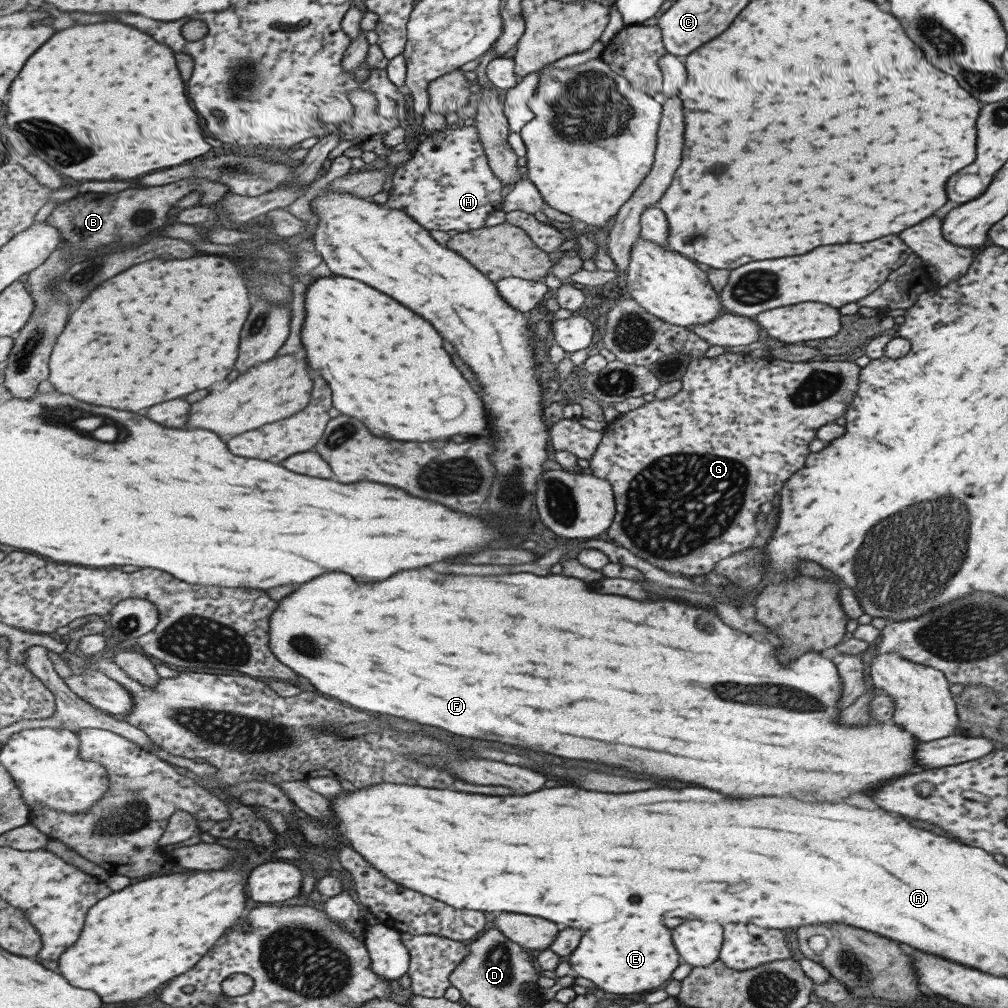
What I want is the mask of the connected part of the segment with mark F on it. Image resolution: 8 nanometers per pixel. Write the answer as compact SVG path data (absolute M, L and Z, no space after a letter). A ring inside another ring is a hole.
M419 568L419 570L411 570L411 572L405 570L399 576L393 576L391 580L379 582L377 586L361 586L361 584L357 584L353 580L353 576L343 574L343 572L335 572L335 574L325 574L325 576L317 578L317 580L311 580L311 584L303 584L295 594L291 594L281 604L277 604L277 612L273 614L270 624L270 647L283 664L286 664L289 668L292 668L295 672L307 678L322 694L361 708L361 710L391 714L391 716L399 716L403 720L409 718L411 722L417 722L417 724L435 726L433 728L434 731L437 731L437 728L443 728L447 732L461 734L461 736L467 736L467 738L495 740L495 742L505 742L505 744L513 744L513 746L525 746L529 750L539 750L539 746L541 746L541 752L557 754L557 756L563 756L563 758L573 758L573 760L587 760L589 758L589 762L597 762L597 764L603 760L603 764L607 764L607 766L617 766L619 764L621 768L629 768L635 774L649 774L649 776L653 774L659 780L677 780L677 782L687 782L687 784L701 786L701 788L713 788L713 790L717 790L717 792L721 792L725 796L731 796L731 798L797 794L797 796L791 796L791 798L801 800L801 802L837 802L837 800L847 798L849 794L865 794L865 792L881 786L883 780L887 782L887 780L891 780L895 776L909 774L915 768L913 752L915 752L917 740L913 740L913 736L909 736L905 730L897 728L897 724L893 724L893 722L883 722L883 724L873 724L873 726L839 726L837 724L837 714L839 712L835 710L833 704L841 698L842 684L840 688L838 685L840 684L840 676L838 675L836 666L831 662L827 654L805 652L803 656L799 656L799 658L796 658L793 662L789 662L789 664L777 664L775 646L763 634L741 634L741 632L729 628L729 626L725 626L721 620L717 620L717 616L713 616L711 610L709 608L695 608L695 606L689 606L689 604L683 604L683 602L675 602L675 600L655 598L655 600L641 600L639 602L639 600L633 600L629 596L599 594L599 592L591 592L589 588L585 590L585 582L583 580L569 578L569 576L563 576L563 574L537 576L537 574L531 574L531 572L521 572L521 574L509 574L509 576L445 576L445 574L433 572L431 568ZM703 612L707 612L705 616L711 616L711 624L713 624L711 628L707 628L707 626L703 626L703 624L697 622L697 618ZM295 636L299 636L299 640L297 640L297 652L295 652L295 646L293 646L293 638Z

